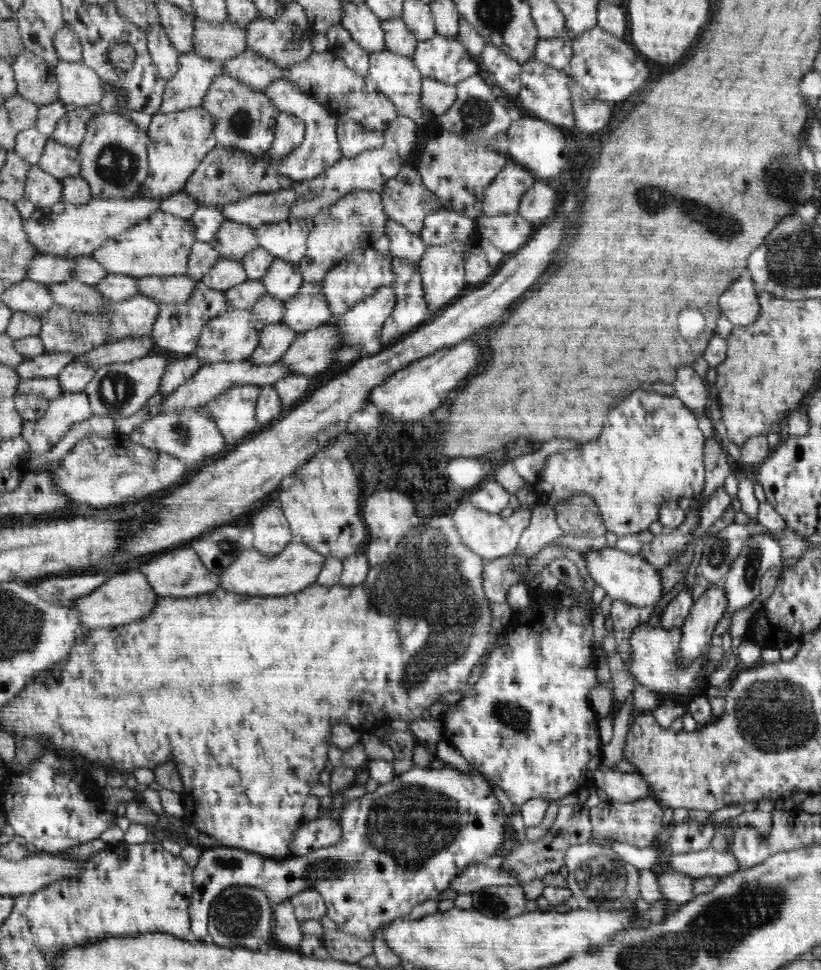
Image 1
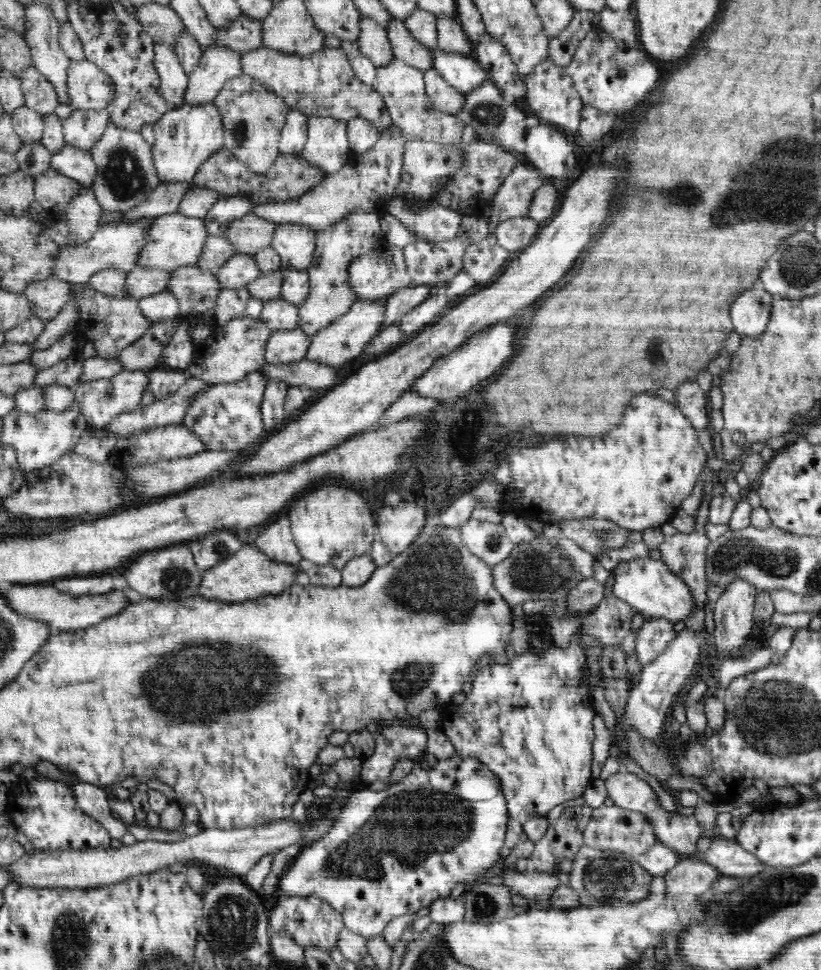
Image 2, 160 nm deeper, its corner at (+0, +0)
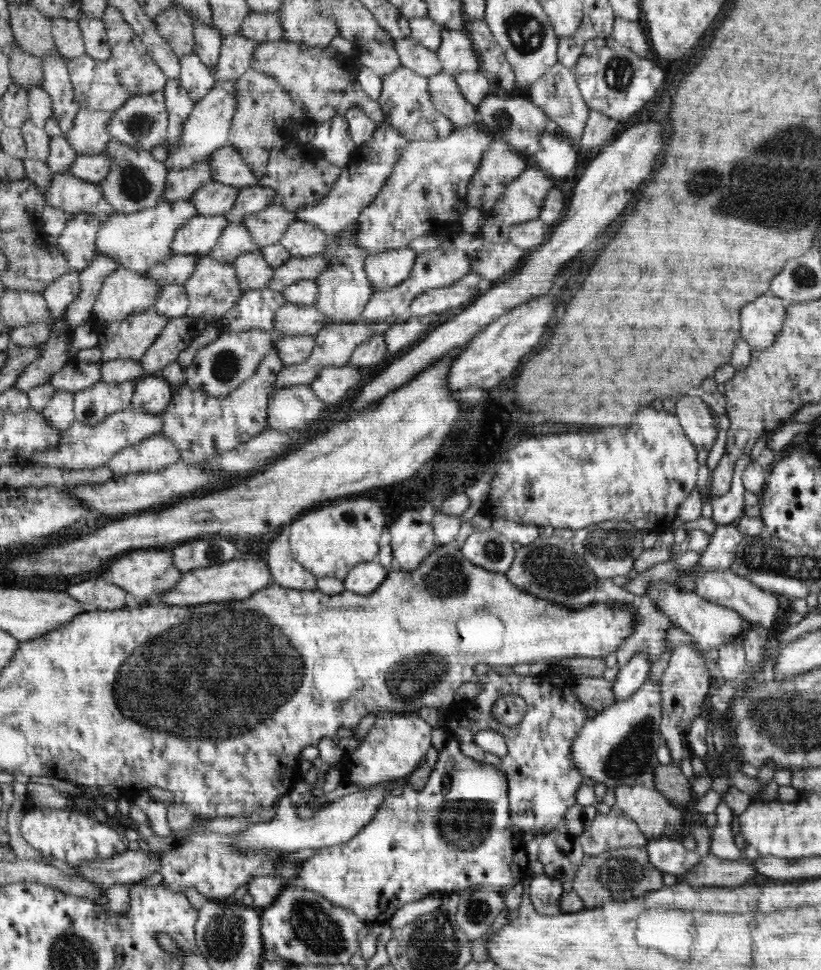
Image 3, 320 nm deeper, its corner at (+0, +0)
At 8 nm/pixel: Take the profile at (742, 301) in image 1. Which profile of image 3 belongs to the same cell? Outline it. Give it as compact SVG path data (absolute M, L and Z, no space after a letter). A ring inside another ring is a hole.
M774 294L762 296L750 306L742 308L742 336L751 346L751 350L766 350L774 344L782 322L786 318L786 303Z

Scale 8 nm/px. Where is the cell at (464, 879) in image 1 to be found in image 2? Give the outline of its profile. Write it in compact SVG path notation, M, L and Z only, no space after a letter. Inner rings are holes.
M529 869L523 873L513 870L506 872L502 884L506 885L510 890L513 889L511 892L516 892L526 896L526 898L535 898L536 901L548 902L560 883L557 875Z

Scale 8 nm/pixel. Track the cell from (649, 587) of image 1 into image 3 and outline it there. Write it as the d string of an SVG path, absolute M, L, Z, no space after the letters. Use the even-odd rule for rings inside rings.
M660 581L648 587L646 596L648 596L658 609L662 609L666 613L666 618L670 619L674 626L681 628L694 636L695 642L701 646L703 650L710 648L720 648L728 642L734 640L736 634L745 634L750 630L751 622L744 619L738 611L734 611L732 607L714 604L698 597L696 592L688 593L682 591L674 585L673 581Z

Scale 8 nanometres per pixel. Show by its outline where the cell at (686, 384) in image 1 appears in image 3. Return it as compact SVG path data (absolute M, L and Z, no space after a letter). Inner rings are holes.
M684 396L682 400L676 402L676 415L679 418L680 424L689 438L689 441L700 451L702 448L710 451L716 442L718 436L717 417L708 410L708 405L701 399L700 396L692 398L692 396Z

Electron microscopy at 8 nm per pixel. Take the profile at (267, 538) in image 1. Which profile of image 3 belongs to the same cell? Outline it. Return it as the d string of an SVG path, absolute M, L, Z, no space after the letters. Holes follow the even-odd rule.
M287 530L268 546L263 556L279 586L296 591L317 590L316 577L294 558Z

